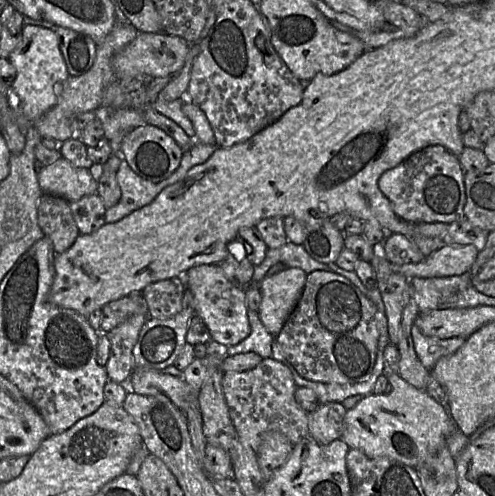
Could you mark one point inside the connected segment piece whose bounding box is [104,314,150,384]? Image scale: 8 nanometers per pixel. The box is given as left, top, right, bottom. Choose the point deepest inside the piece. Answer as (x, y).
(120, 365)

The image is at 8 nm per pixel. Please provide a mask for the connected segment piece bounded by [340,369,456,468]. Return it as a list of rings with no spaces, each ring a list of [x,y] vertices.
[[[384,369],[383,375],[392,386],[392,392],[388,395],[372,393],[365,395],[354,407],[348,409],[344,416],[344,428],[340,439],[350,448],[358,449],[370,458],[387,457],[416,468],[446,444],[448,436],[456,426],[447,409],[429,396],[425,390],[412,386],[397,373],[385,373]]]

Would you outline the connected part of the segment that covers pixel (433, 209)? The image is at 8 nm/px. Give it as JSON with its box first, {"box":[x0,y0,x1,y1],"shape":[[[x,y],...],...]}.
{"box":[378,145,465,224],"shape":[[[431,145],[385,171],[378,180],[378,187],[388,198],[394,213],[399,218],[410,223],[451,224],[465,218],[464,173],[457,156],[444,146]]]}

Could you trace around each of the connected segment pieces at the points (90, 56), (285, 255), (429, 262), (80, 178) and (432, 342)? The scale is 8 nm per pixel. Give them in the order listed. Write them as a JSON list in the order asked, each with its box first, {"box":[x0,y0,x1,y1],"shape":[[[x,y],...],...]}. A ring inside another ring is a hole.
[{"box":[51,27,97,77],"shape":[[[57,27],[51,29],[56,33],[60,42],[60,50],[70,77],[86,74],[92,67],[97,44],[88,36],[74,30]]]},{"box":[252,241,330,283],"shape":[[[288,241],[280,248],[268,248],[263,262],[254,266],[252,282],[260,283],[260,281],[266,276],[269,268],[277,263],[283,263],[288,267],[301,268],[307,274],[316,270],[330,270],[328,264],[315,260],[306,251],[303,244],[294,244]]]},{"box":[393,245,479,278],"shape":[[[473,245],[444,246],[420,263],[394,264],[393,270],[412,278],[434,278],[459,276],[469,272],[478,257],[479,251]]]},{"box":[38,158,97,203],"shape":[[[64,158],[45,167],[38,174],[38,183],[44,193],[59,196],[69,203],[97,192],[95,175]]]},{"box":[411,325,465,371],"shape":[[[415,325],[412,326],[411,333],[415,353],[422,365],[429,371],[434,368],[441,357],[455,353],[465,342],[464,338],[459,337],[440,339],[425,336]]]}]

